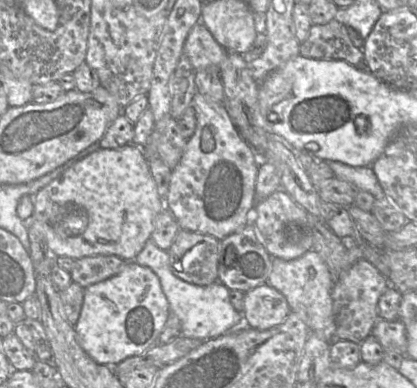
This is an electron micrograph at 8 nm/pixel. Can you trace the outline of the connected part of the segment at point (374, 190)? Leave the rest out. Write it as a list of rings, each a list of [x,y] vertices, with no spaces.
[[[329,161],[327,163],[335,177],[348,182],[357,190],[366,191],[375,199],[386,197],[371,166],[353,167],[337,161]]]

